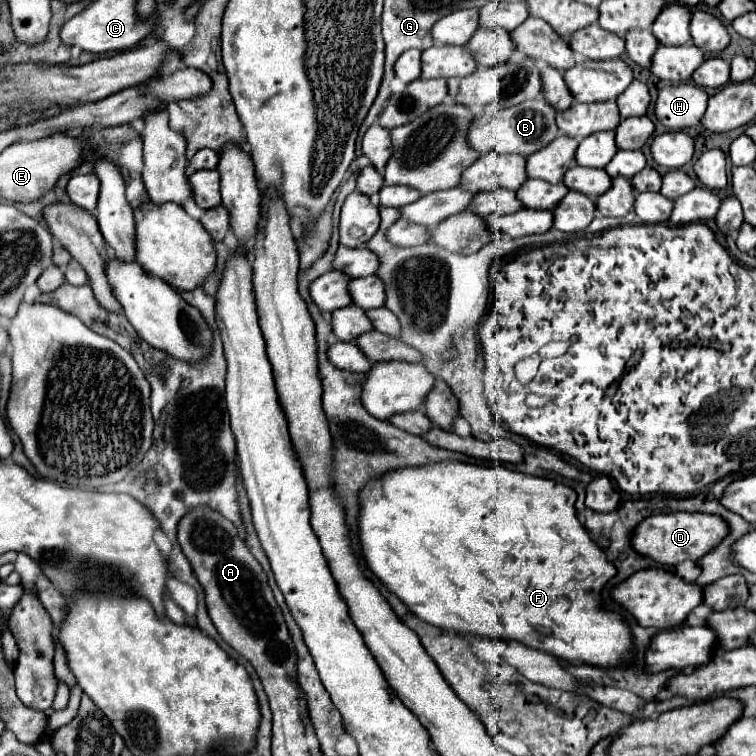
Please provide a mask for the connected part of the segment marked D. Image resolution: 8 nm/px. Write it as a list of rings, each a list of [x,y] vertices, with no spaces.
[[[672,512],[672,514],[656,514],[644,518],[634,534],[632,534],[632,548],[646,556],[656,560],[664,566],[676,566],[678,562],[692,560],[698,562],[702,556],[712,552],[730,532],[730,526],[724,518],[716,514],[700,514],[700,512]]]

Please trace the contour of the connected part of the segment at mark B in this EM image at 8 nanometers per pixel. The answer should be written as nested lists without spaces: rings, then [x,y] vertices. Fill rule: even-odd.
[[[534,98],[534,100],[526,100],[512,108],[504,108],[500,112],[496,112],[494,116],[490,116],[490,114],[476,116],[470,126],[470,132],[468,132],[468,144],[474,150],[478,150],[480,154],[496,150],[500,154],[516,152],[516,154],[530,156],[530,154],[538,152],[540,148],[548,146],[556,136],[558,136],[556,110],[550,110],[550,106],[546,106],[546,102],[542,102],[542,98]]]

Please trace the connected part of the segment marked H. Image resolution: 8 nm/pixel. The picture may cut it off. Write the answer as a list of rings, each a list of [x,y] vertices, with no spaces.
[[[694,82],[670,84],[660,90],[656,100],[656,118],[670,130],[682,130],[700,124],[706,112],[708,92]]]

